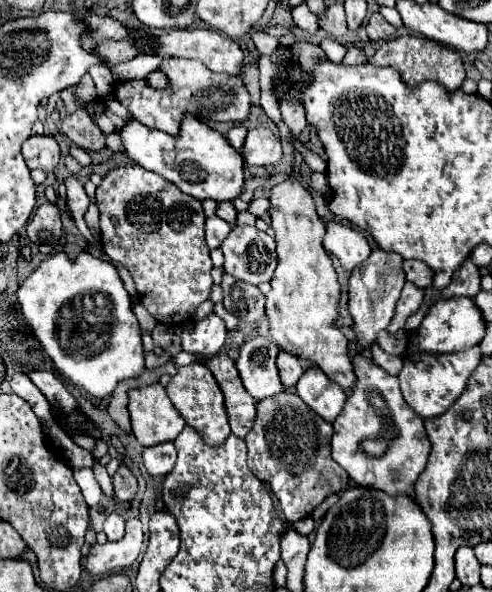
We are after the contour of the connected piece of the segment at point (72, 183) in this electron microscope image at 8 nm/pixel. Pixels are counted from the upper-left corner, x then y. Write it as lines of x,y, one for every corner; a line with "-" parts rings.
67,177
65,179
65,187
67,187
67,207
69,207
71,215
73,215
73,221
75,221
80,234
89,244
100,247
100,242
91,235
90,230
85,225
85,221
83,221
83,213
89,207
89,197
85,195
83,183
77,177

